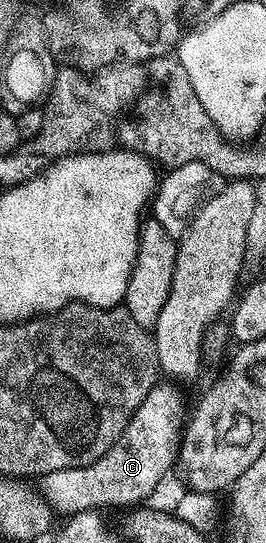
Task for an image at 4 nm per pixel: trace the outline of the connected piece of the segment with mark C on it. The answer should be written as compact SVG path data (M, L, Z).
M158 382L150 390L150 394L146 394L146 398L142 398L142 406L138 406L134 410L132 418L134 422L128 425L116 444L110 446L110 450L106 450L106 454L102 454L102 458L98 458L86 466L54 470L39 477L38 492L53 513L61 512L61 517L67 518L79 512L95 512L105 510L104 508L131 509L133 506L147 501L144 499L163 482L164 475L170 470L173 471L176 456L180 452L180 438L186 423L183 394L172 384Z

